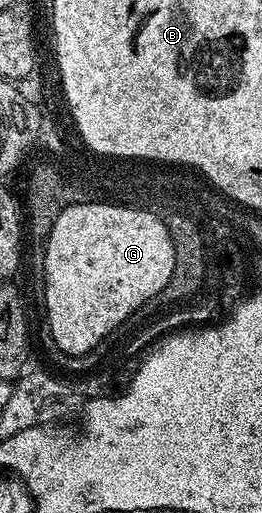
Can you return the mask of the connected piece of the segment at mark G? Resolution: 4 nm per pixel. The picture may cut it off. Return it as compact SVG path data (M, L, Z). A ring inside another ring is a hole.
M112 201L73 203L57 216L47 238L43 256L43 302L47 305L45 326L52 330L52 338L61 352L71 355L87 353L87 346L95 338L103 338L127 310L135 310L143 298L157 296L159 286L171 274L173 240L158 214L137 206L120 205Z

